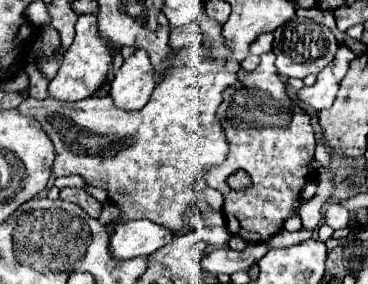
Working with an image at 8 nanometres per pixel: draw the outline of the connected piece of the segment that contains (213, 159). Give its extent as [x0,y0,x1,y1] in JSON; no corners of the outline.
[18,17,238,231]

